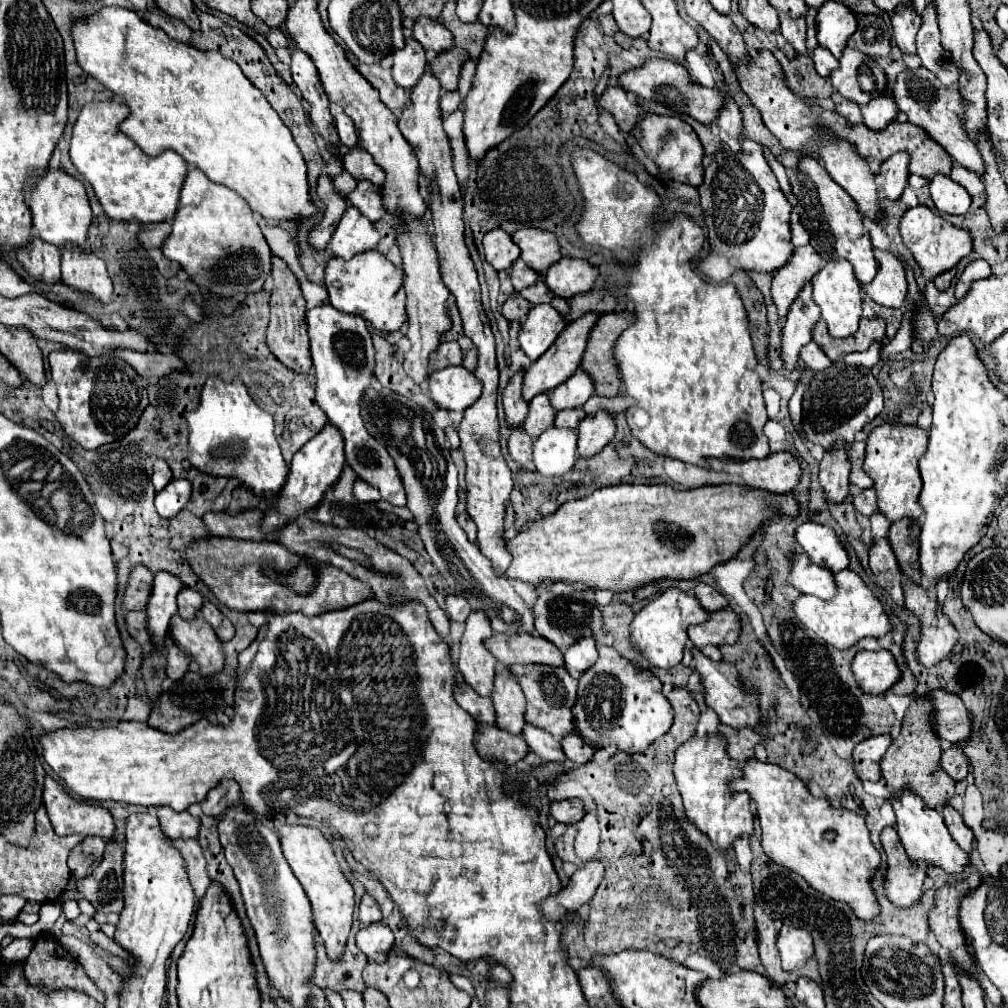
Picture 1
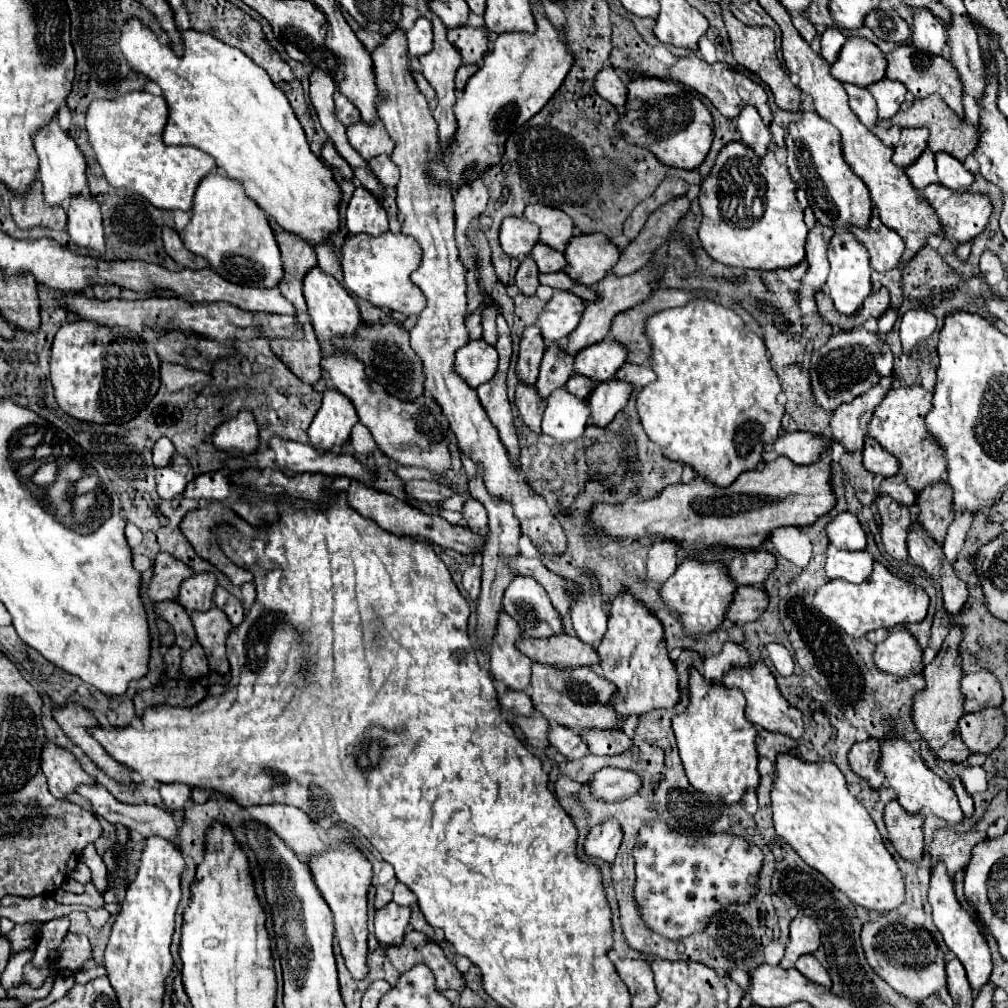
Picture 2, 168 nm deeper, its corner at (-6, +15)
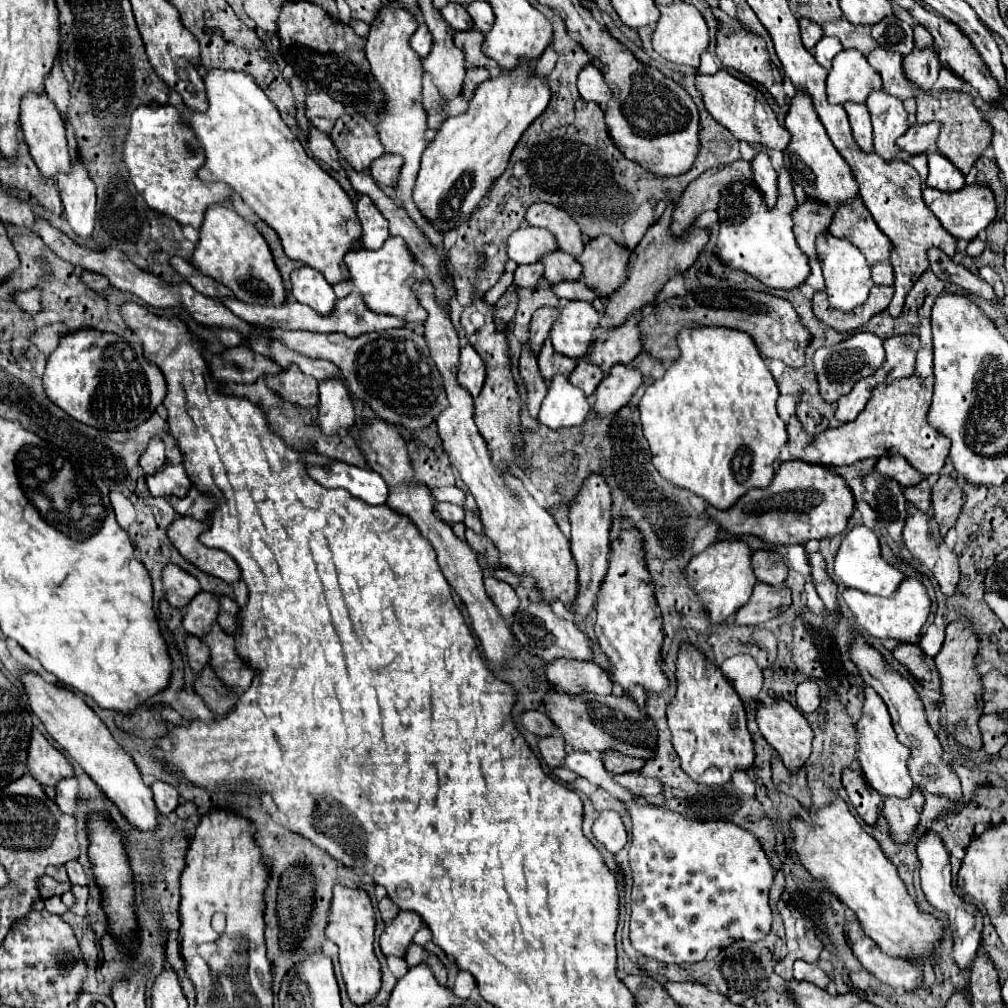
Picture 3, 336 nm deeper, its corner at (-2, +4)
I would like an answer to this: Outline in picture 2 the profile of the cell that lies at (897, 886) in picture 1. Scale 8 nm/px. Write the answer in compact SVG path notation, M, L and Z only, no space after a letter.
M891 800L885 806L885 824L897 854L907 862L919 862L923 858L923 816L907 816L899 802Z

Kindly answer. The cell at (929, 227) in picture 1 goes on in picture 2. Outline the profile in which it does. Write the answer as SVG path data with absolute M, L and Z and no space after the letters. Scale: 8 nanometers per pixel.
M929 184L923 198L935 210L945 238L959 244L979 236L991 216L991 202L983 194L951 192L941 184Z

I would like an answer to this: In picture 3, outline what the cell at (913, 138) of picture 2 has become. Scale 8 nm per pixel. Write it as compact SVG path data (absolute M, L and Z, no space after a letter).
M915 123L909 127L909 131L905 135L901 135L897 139L899 147L907 153L927 153L935 149L935 141L939 135L941 123Z

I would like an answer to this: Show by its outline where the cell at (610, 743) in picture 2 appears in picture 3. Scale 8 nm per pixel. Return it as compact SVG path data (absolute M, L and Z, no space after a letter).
M607 751L601 755L605 767L609 773L629 773L629 771L639 771L645 761L643 759L635 759L635 757L629 757L629 755L623 755L619 751Z

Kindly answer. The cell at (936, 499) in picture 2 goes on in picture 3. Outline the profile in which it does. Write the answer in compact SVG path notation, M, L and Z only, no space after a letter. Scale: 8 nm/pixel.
M939 475L933 485L933 511L935 521L941 525L941 535L945 535L957 521L963 503L963 487L959 479L951 475Z

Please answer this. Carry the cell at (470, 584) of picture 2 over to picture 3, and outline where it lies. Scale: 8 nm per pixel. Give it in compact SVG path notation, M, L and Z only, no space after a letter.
M487 577L485 579L485 591L487 591L489 599L493 601L493 605L499 609L499 613L505 619L509 619L509 617L513 617L517 613L519 597L517 597L515 589L509 583L499 581L499 579L495 581L493 577Z

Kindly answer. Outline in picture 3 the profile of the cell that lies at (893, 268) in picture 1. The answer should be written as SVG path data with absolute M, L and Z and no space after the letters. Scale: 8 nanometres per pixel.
M855 197L837 207L827 231L835 237L845 237L853 245L857 245L859 251L863 251L863 255L867 257L869 265L889 259L891 243L873 221L861 197Z

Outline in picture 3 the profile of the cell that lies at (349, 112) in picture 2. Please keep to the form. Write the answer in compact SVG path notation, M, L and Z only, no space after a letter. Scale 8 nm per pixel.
M311 93L305 97L307 119L325 133L331 131L331 127L335 125L335 119L339 119L339 115L343 115L343 113L345 113L345 107L337 101L333 101L325 93Z

